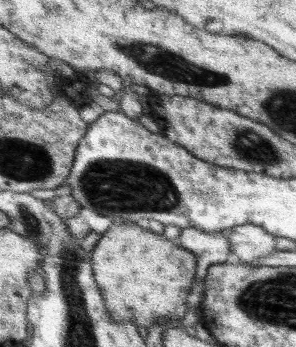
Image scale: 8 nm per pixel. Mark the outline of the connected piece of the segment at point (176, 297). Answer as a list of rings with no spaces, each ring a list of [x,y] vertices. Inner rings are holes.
[[[113,222],[109,228],[107,228],[107,232],[101,236],[98,244],[91,252],[93,272],[96,274],[96,281],[98,282],[101,292],[103,292],[103,296],[105,297],[106,309],[108,310],[108,313],[111,314],[114,321],[133,321],[133,323],[137,323],[137,325],[144,326],[146,329],[148,329],[153,325],[157,325],[157,321],[163,317],[171,319],[171,323],[178,323],[179,320],[185,317],[185,314],[188,312],[188,307],[186,306],[187,296],[196,278],[197,258],[193,252],[182,248],[182,246],[179,246],[179,244],[174,244],[171,240],[168,240],[163,235],[157,234],[157,232],[152,232],[151,229],[143,229],[139,227],[137,223],[115,222]]]

